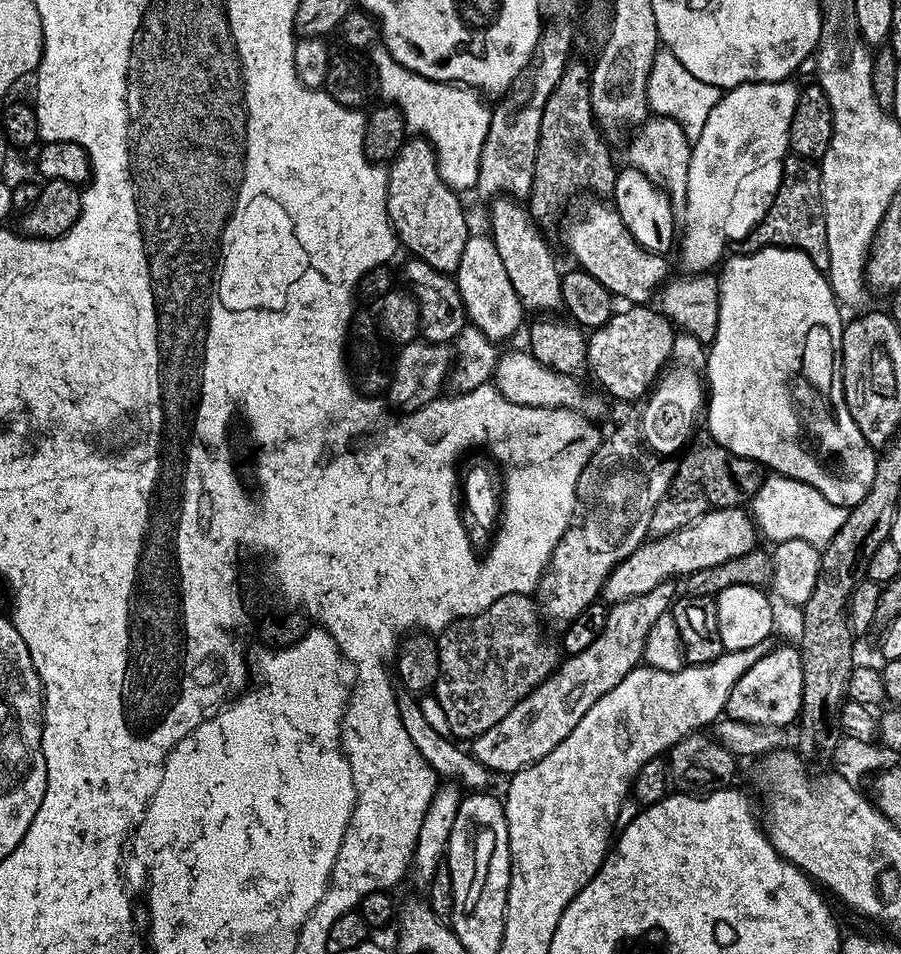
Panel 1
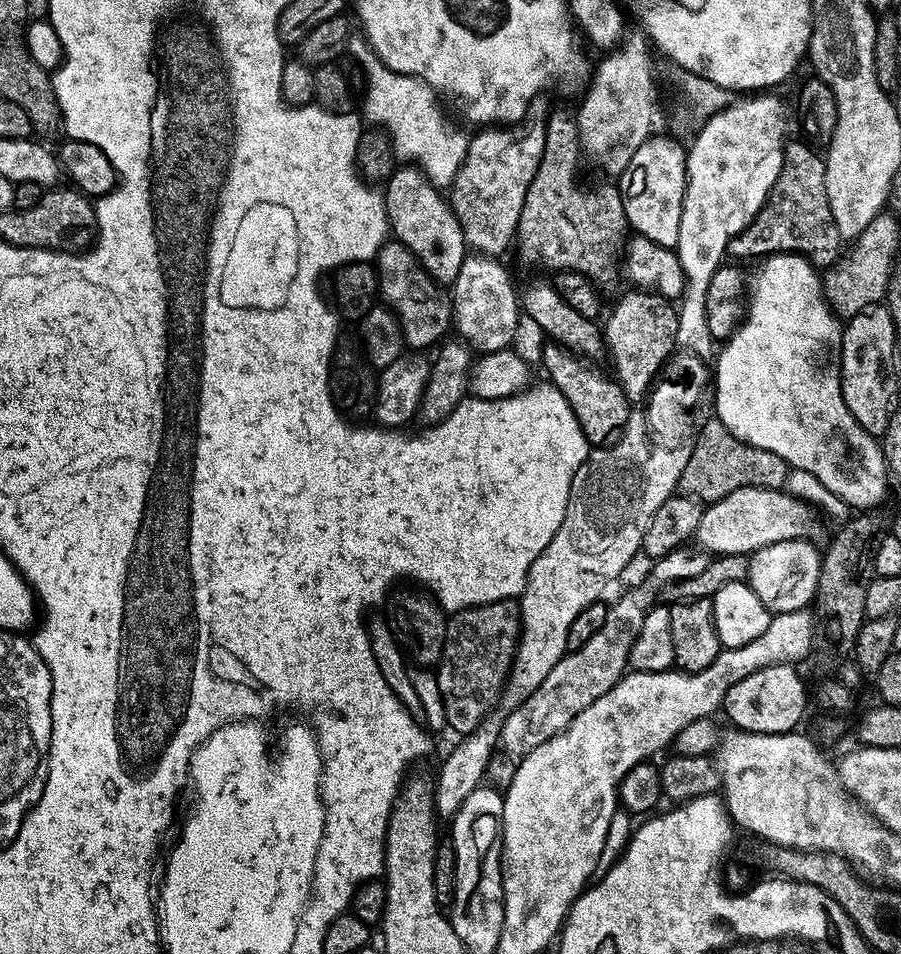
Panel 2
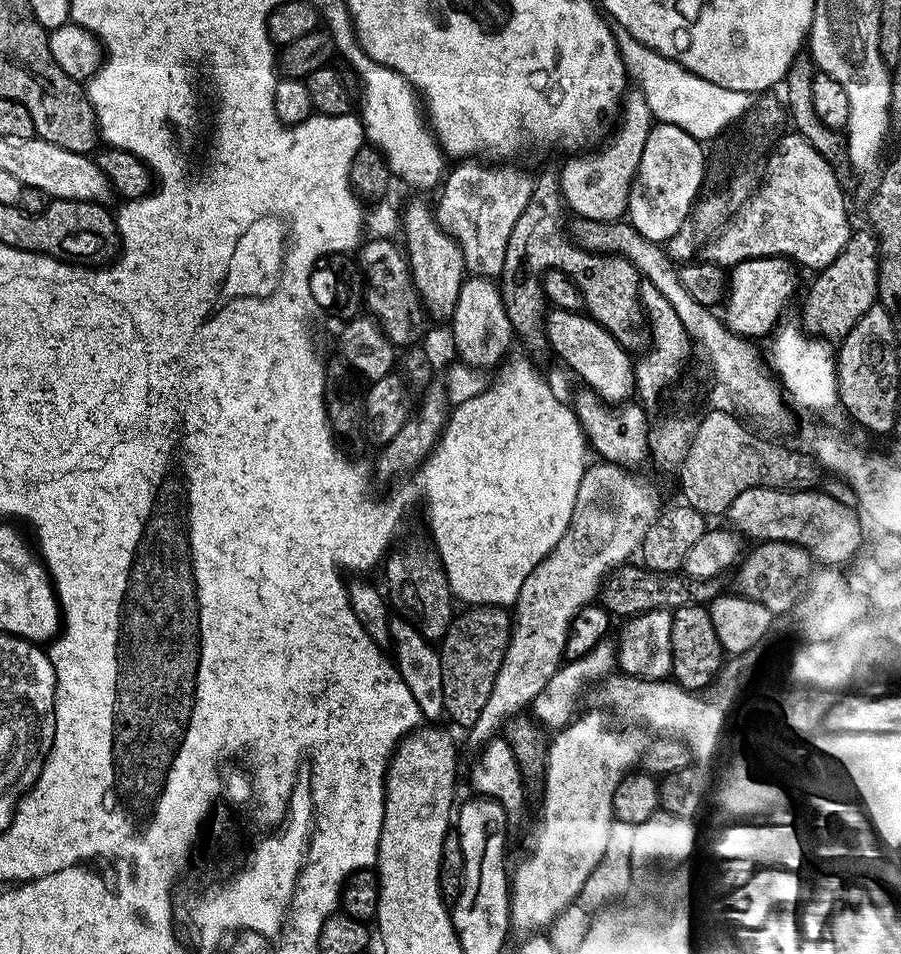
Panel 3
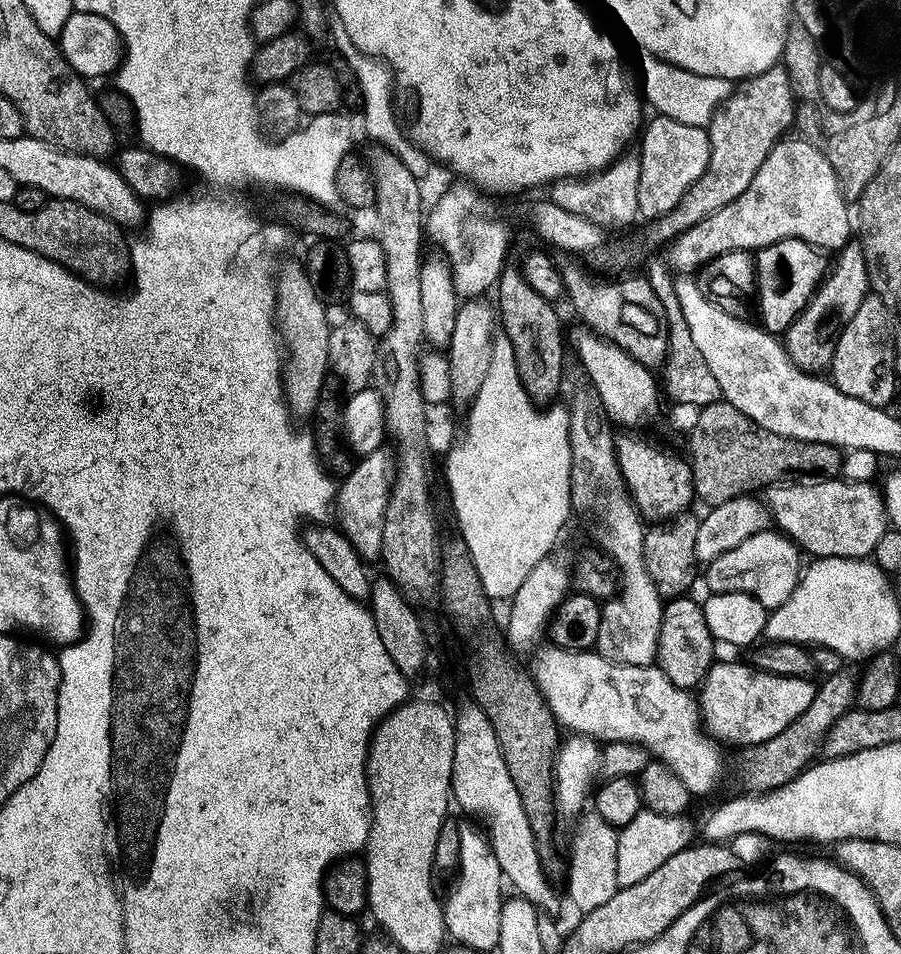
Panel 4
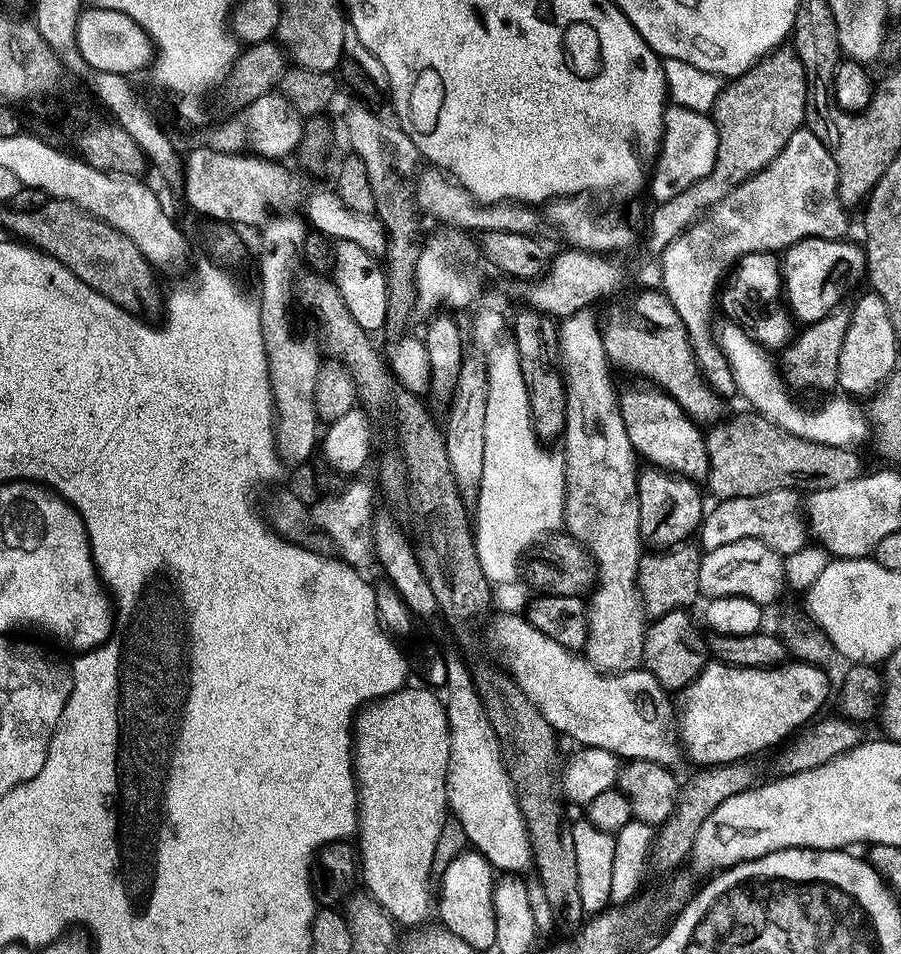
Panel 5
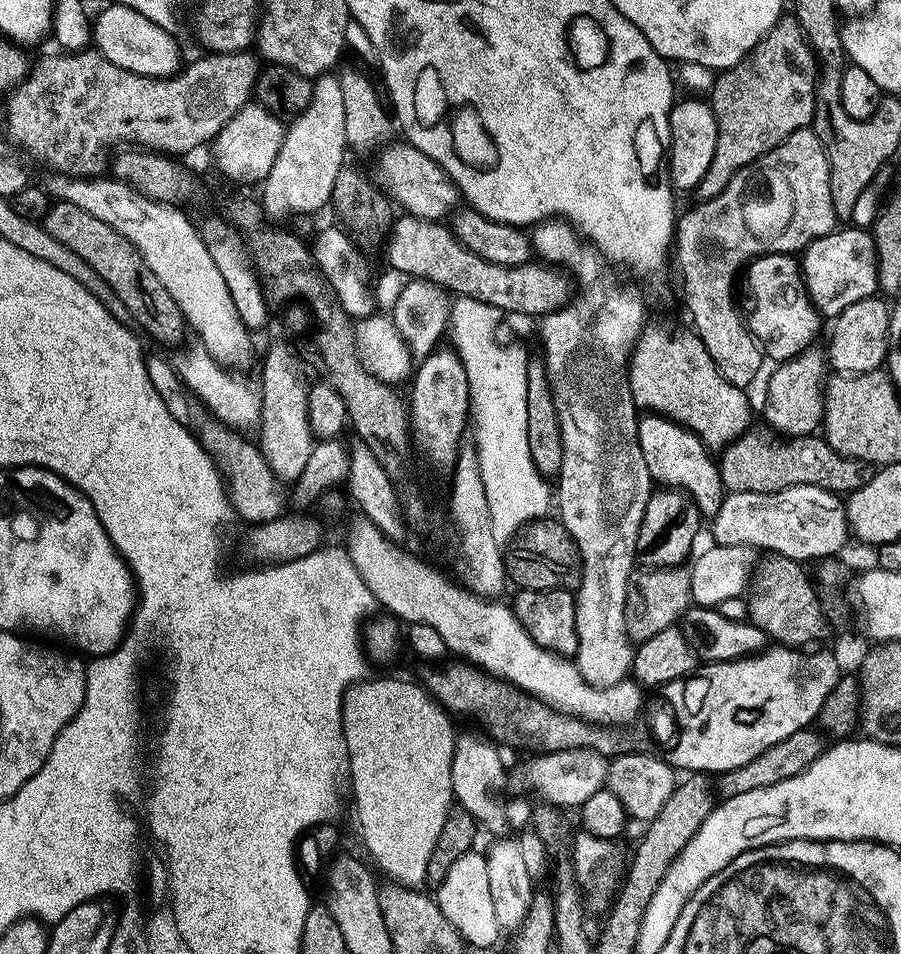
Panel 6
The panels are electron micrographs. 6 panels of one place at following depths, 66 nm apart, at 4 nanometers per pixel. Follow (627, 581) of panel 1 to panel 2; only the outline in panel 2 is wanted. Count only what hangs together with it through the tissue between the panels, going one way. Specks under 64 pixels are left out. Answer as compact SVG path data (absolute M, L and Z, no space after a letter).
M746 486L705 507L694 540L703 551L716 556L748 556L783 540L815 541L820 528L812 511L812 504L796 499L787 491Z

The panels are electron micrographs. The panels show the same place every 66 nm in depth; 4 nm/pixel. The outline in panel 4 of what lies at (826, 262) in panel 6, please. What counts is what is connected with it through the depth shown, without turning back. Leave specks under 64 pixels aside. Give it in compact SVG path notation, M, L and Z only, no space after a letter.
M786 238L782 242L774 242L770 246L759 249L755 253L756 282L754 299L760 303L759 323L763 329L773 334L783 334L794 322L808 300L816 293L816 287L826 275L824 255L814 244L804 240Z

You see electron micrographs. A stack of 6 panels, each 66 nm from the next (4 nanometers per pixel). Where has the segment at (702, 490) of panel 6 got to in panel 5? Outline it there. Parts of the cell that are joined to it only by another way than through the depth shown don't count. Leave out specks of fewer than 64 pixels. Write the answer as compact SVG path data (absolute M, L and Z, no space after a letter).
M640 386L644 388L628 388L619 393L620 413L622 422L626 426L626 434L630 434L632 448L641 461L651 467L662 468L666 472L674 472L677 476L684 476L687 480L703 481L708 474L708 451L704 445L705 433L700 432L698 425L692 421L693 417L685 412L684 407L677 400L670 398L655 386Z

